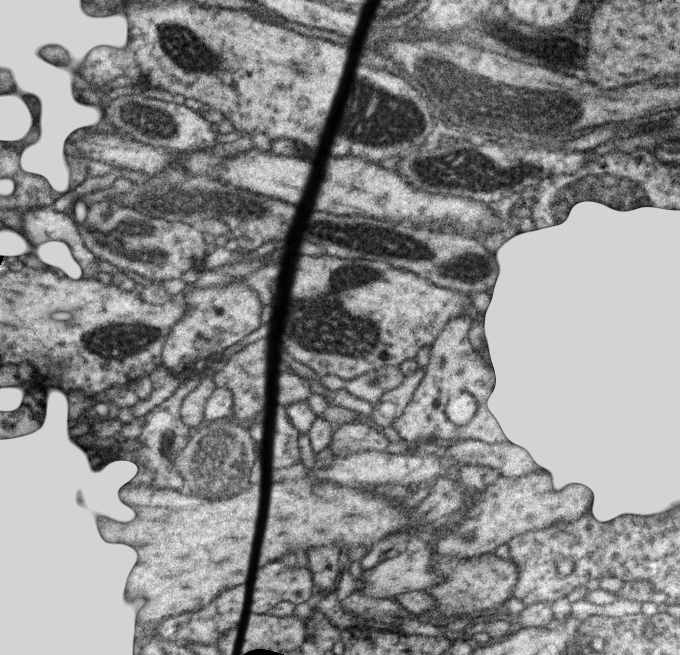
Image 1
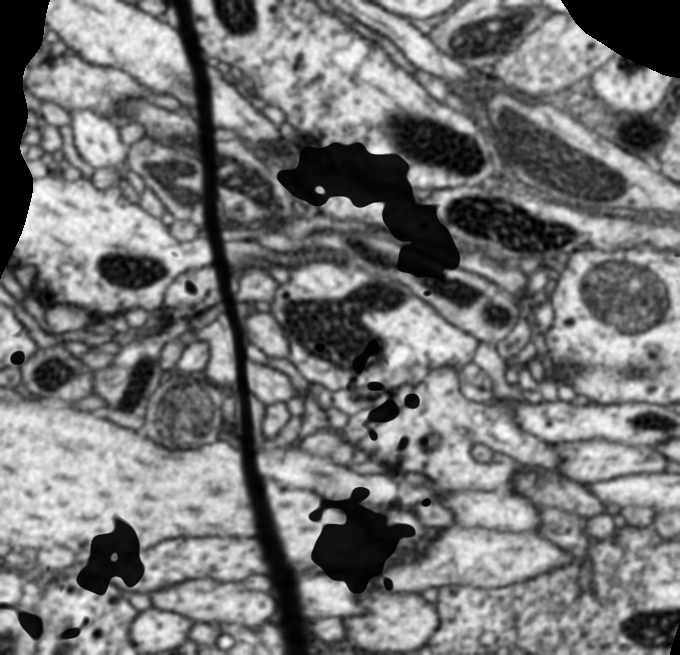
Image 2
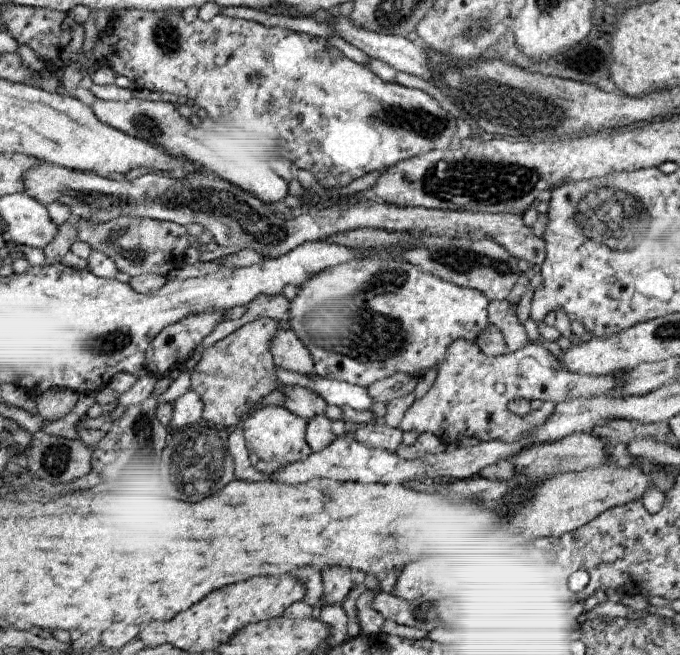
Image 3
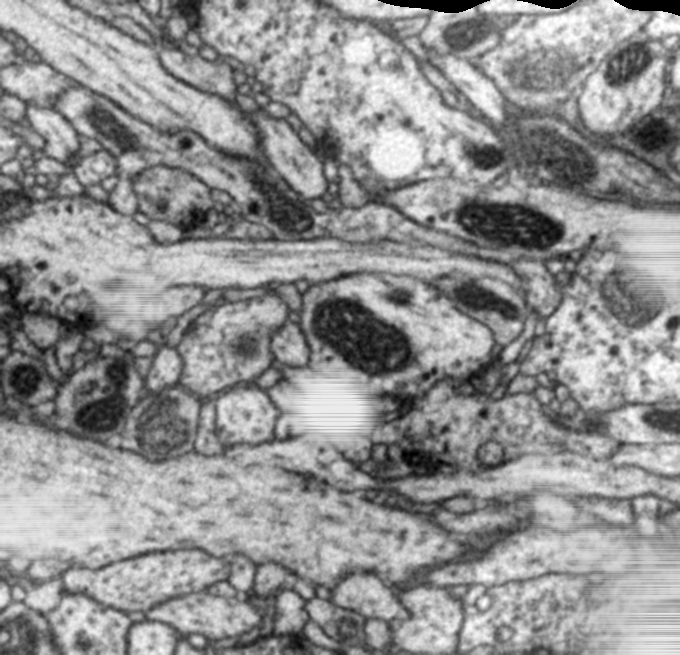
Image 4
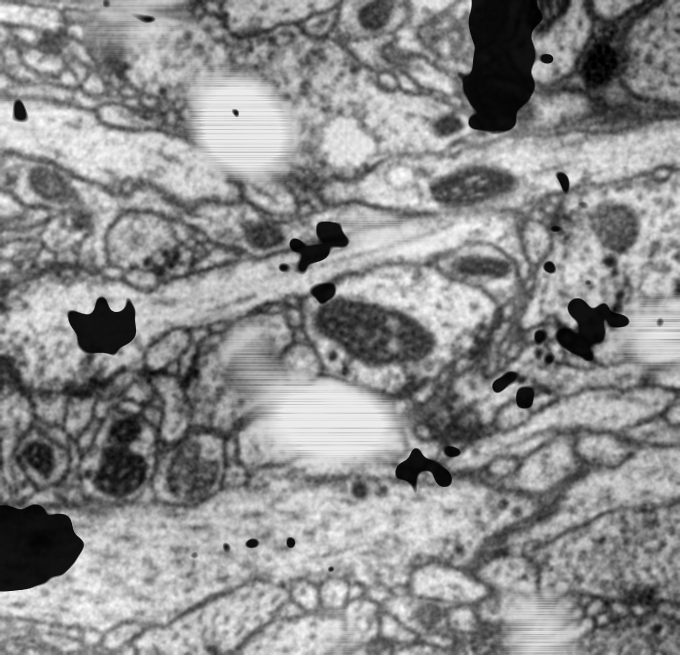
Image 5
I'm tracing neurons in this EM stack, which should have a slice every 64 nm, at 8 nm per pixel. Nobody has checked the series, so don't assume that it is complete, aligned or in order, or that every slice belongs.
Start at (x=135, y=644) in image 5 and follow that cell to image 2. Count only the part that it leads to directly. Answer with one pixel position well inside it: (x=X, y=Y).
(x=179, y=561)

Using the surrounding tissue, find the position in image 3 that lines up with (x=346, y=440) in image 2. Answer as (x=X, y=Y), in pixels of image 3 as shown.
(x=388, y=428)

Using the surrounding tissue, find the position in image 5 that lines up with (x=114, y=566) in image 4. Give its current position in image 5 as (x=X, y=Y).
(x=183, y=616)

